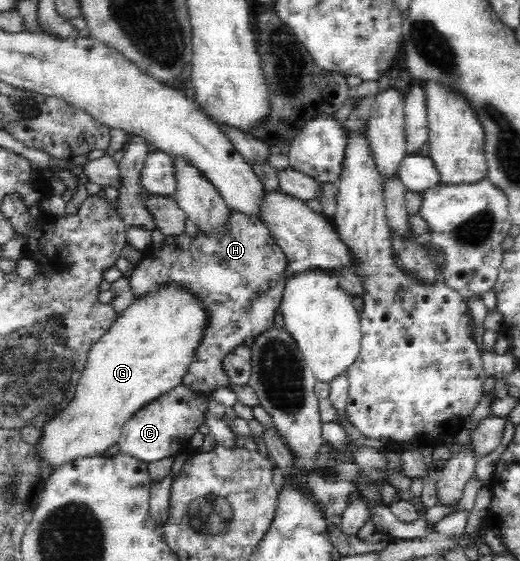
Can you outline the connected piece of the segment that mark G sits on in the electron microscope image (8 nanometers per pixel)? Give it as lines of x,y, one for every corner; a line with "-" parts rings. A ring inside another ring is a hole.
167,282
136,296
90,348
70,405
42,427
44,437
38,443
42,458
46,458
54,469
62,462
74,458
103,454
118,443
122,426
136,412
182,384
182,377
188,373
208,327
210,318
204,302
184,284

